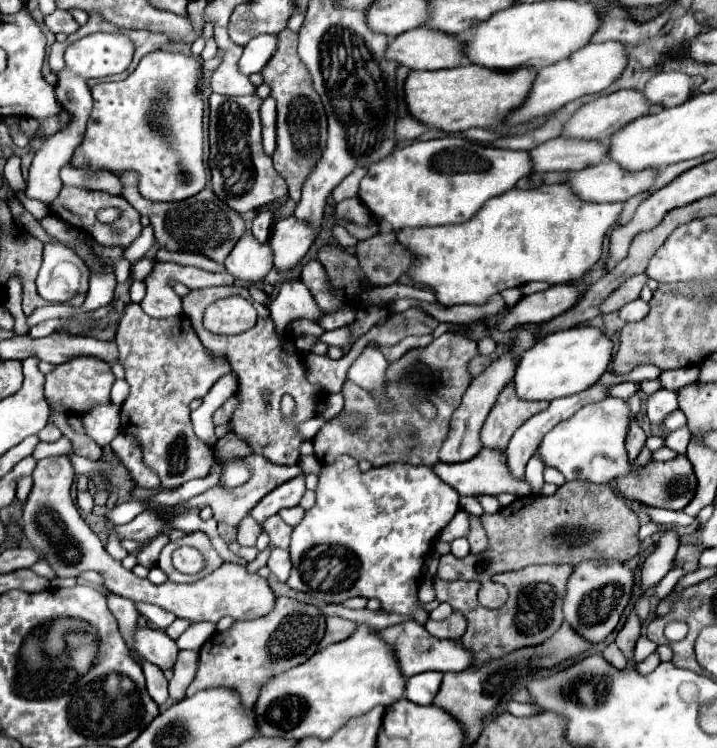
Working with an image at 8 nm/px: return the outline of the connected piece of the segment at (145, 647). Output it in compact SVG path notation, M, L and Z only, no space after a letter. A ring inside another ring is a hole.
M138 626L132 636L132 646L144 660L156 664L162 670L172 668L178 656L176 642L156 628Z

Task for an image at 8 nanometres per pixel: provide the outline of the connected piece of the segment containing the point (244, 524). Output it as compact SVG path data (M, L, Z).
M246 516L239 523L237 542L240 546L256 546L256 538L260 532L262 532L262 526L250 516Z

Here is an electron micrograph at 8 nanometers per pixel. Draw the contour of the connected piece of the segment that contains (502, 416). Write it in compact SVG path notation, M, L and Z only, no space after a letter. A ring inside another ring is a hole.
M514 380L498 394L494 408L490 410L484 428L482 444L488 448L506 448L512 434L534 414L548 408L548 402L528 402L514 396Z

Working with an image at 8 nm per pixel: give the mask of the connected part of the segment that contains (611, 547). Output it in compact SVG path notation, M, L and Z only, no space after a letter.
M574 480L566 482L558 488L554 496L524 496L510 506L502 508L496 514L484 514L480 516L480 522L488 534L488 548L480 554L468 554L464 560L456 560L452 554L446 554L440 558L438 578L442 580L478 580L486 582L490 576L508 572L508 570L520 570L530 564L570 564L576 566L582 560L592 558L618 558L622 562L634 558L640 552L642 540L638 538L638 516L634 510L630 510L628 502L616 494L612 484L590 484L586 480Z

